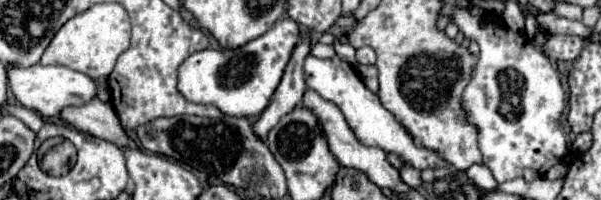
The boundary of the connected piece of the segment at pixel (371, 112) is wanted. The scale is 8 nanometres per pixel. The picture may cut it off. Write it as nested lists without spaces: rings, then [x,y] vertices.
[[[307,55],[307,59],[305,59],[305,83],[309,89],[317,91],[325,101],[335,103],[343,111],[349,127],[353,129],[357,139],[363,141],[365,145],[381,147],[387,153],[395,153],[405,163],[417,167],[419,171],[429,169],[429,167],[445,167],[447,165],[435,151],[417,147],[413,143],[413,139],[409,137],[409,133],[405,131],[405,127],[381,105],[379,97],[367,89],[367,85],[361,81],[361,77],[355,73],[355,69],[349,63],[343,63],[339,57],[317,59],[313,55]]]

